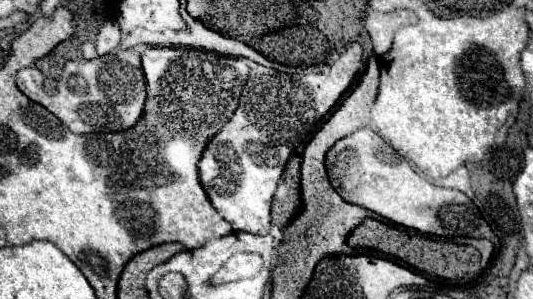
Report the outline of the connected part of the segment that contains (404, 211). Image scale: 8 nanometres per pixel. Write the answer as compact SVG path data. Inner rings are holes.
M360 128L354 134L338 140L330 148L326 156L328 178L330 178L330 162L354 164L352 166L354 170L350 172L350 176L346 176L344 180L340 180L340 184L336 184L338 194L346 202L364 206L390 222L396 222L406 228L414 228L418 232L434 234L440 238L452 238L452 236L488 238L496 246L500 244L496 234L482 220L478 208L466 194L462 194L460 190L452 190L452 188L438 188L430 184L428 180L424 180L392 146L388 146L370 128Z

